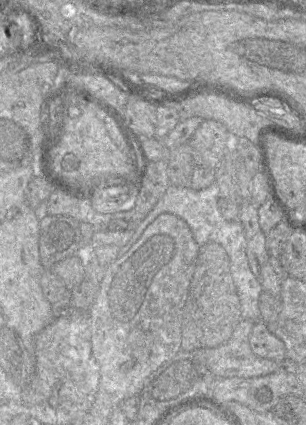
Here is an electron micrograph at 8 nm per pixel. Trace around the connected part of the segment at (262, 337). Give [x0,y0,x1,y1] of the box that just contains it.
[249,321,288,364]

